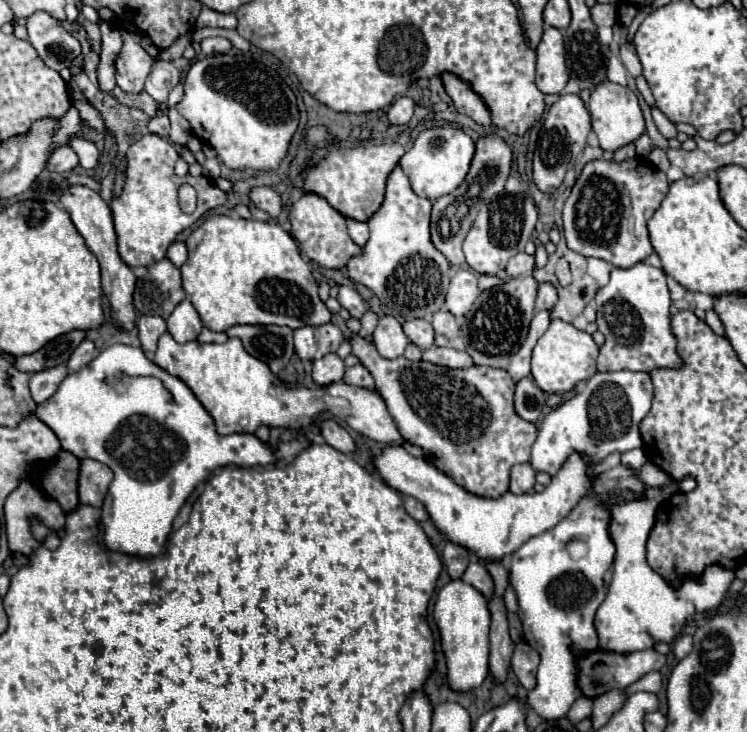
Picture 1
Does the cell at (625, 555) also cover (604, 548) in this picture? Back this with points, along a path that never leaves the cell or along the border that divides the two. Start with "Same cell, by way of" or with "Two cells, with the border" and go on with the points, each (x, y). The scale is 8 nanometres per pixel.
Two cells, with the border (609, 505), (611, 514), (609, 531), (610, 536), (614, 541), (616, 549), (615, 558), (610, 573)

